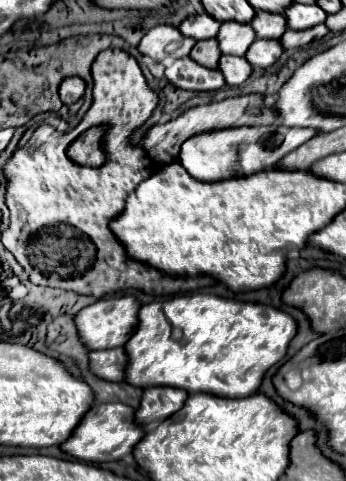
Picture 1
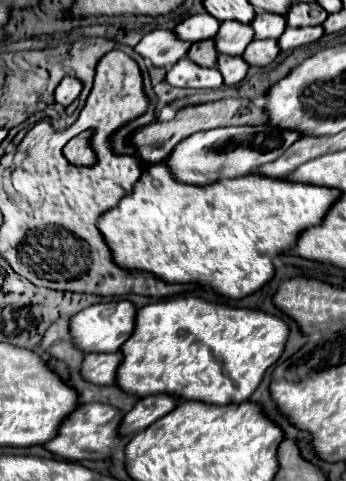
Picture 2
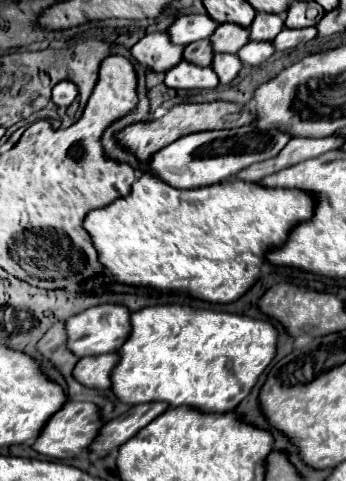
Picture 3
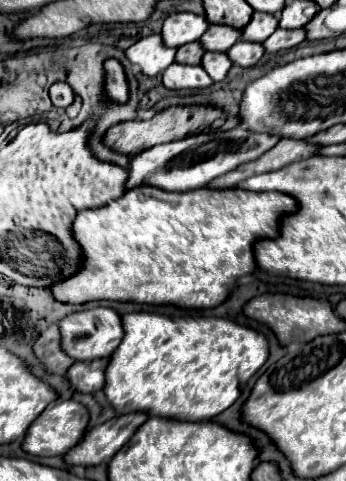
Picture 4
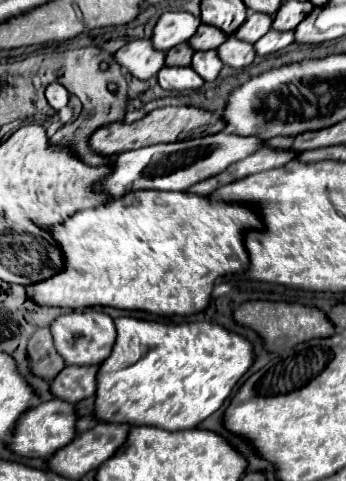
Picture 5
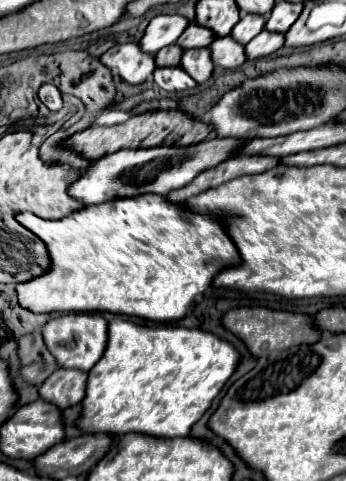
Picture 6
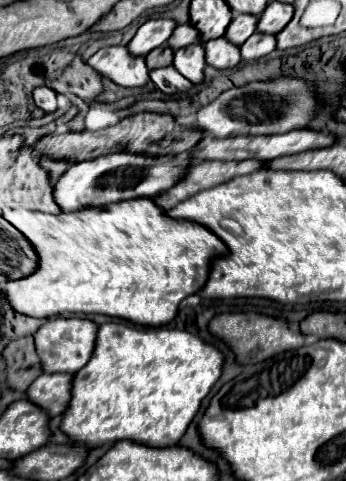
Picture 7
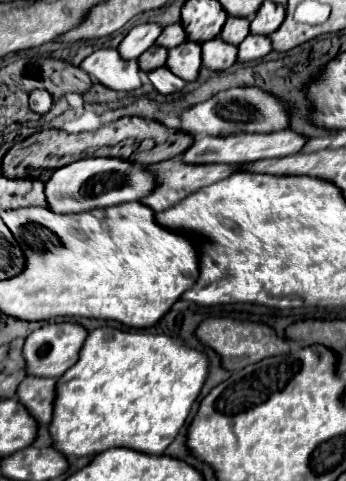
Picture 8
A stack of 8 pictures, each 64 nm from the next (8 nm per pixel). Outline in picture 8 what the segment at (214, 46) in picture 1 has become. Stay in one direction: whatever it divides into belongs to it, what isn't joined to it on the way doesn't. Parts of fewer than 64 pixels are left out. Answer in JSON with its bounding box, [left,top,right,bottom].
[138,46,168,72]

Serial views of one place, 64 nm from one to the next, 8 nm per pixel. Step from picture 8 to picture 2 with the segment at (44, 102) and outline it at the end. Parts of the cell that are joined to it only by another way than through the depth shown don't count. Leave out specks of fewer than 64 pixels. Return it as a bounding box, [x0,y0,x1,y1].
[54,76,82,106]

